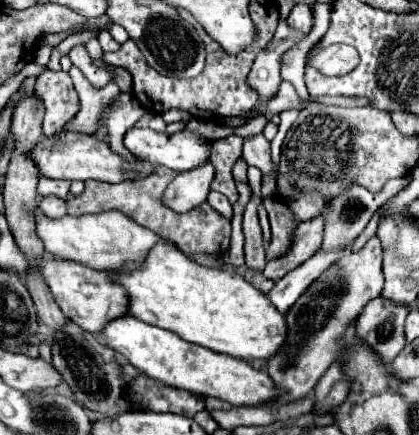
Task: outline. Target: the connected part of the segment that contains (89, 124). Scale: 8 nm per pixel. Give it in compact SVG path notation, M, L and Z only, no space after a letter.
M72 66L70 76L72 76L76 92L80 96L80 110L78 110L76 118L70 124L66 124L64 128L92 134L100 126L102 110L114 100L114 96L120 90L116 84L108 84L104 88L92 88L92 84L88 84L88 80L84 80L82 72L76 66Z

